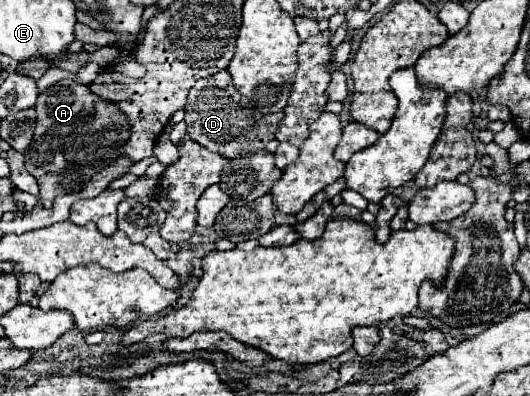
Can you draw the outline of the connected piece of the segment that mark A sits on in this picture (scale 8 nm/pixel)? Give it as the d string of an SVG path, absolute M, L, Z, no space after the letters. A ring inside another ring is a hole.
M62 79L56 85L48 87L44 93L40 93L34 109L38 113L36 131L30 147L24 151L24 163L28 173L34 175L40 185L40 201L44 207L50 207L56 195L80 191L90 181L92 175L96 175L100 169L104 169L118 157L118 153L122 151L122 145L130 137L130 123L118 111L118 107L114 103L102 101L98 95L90 93L88 87L72 79Z

